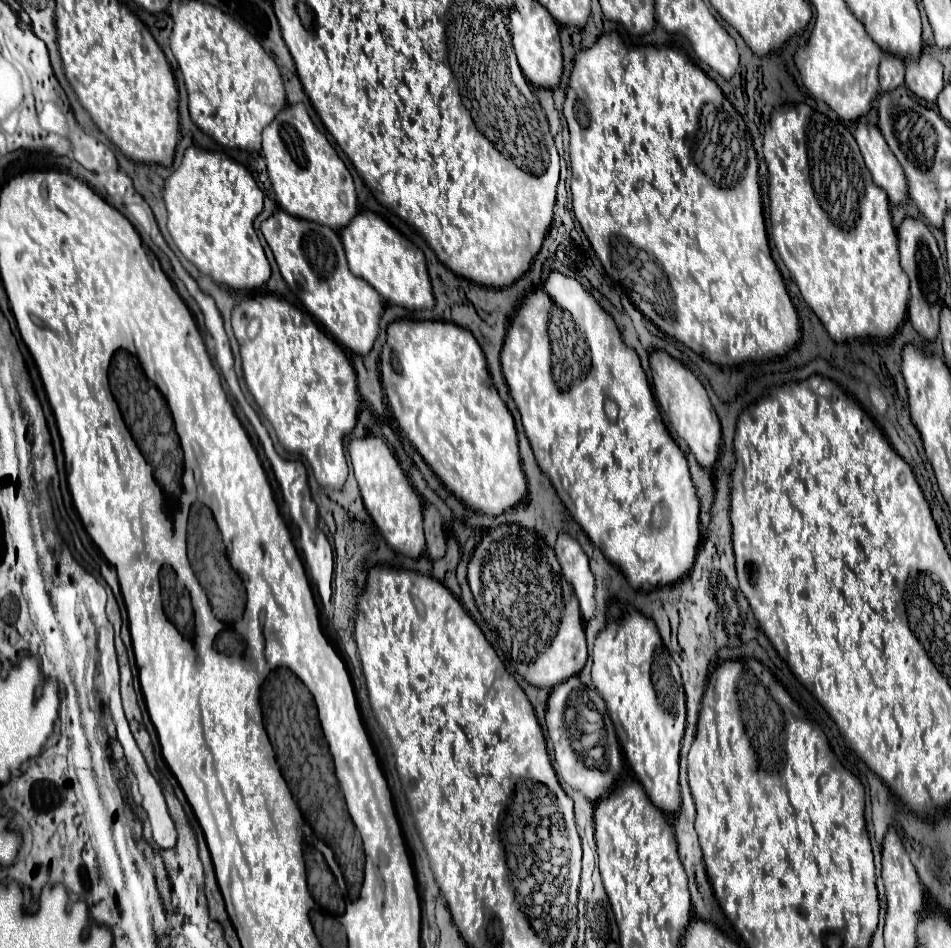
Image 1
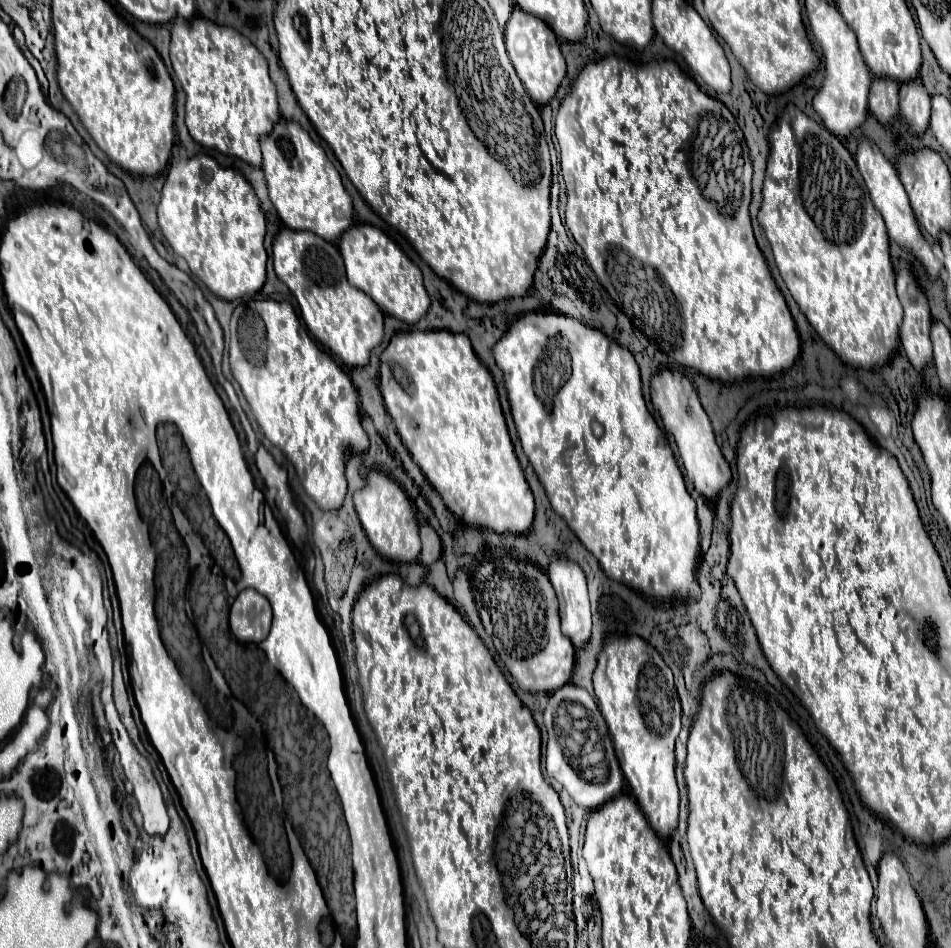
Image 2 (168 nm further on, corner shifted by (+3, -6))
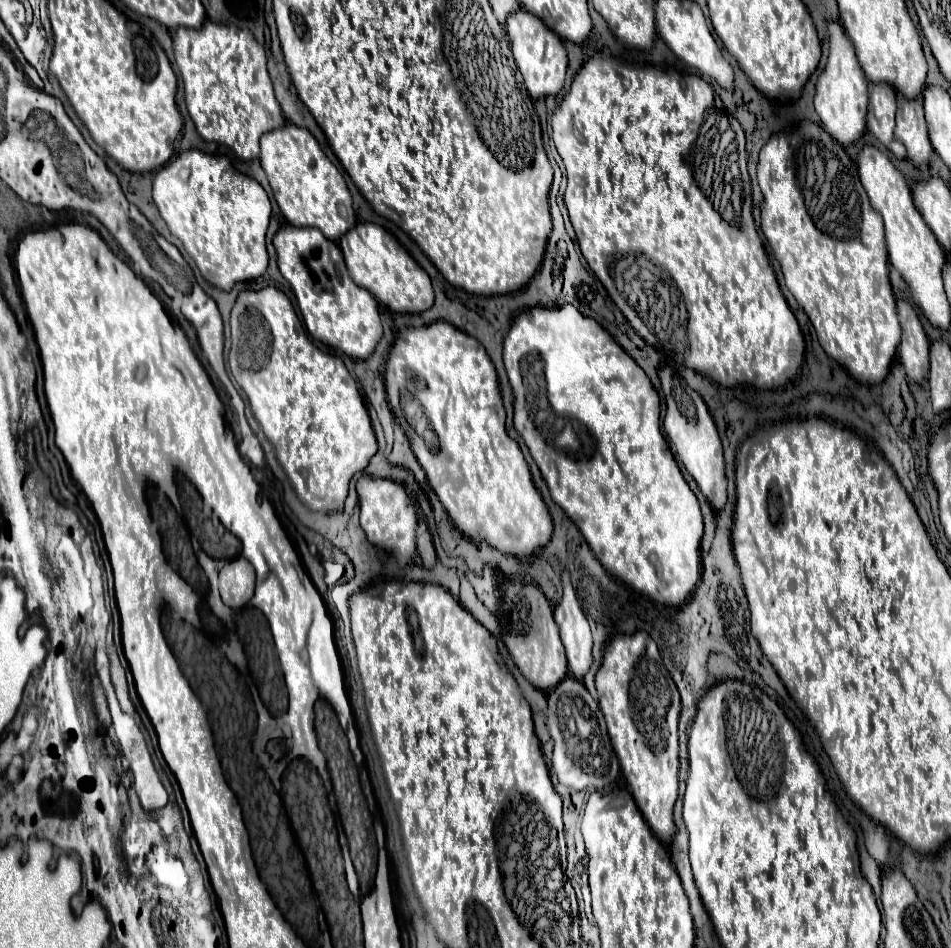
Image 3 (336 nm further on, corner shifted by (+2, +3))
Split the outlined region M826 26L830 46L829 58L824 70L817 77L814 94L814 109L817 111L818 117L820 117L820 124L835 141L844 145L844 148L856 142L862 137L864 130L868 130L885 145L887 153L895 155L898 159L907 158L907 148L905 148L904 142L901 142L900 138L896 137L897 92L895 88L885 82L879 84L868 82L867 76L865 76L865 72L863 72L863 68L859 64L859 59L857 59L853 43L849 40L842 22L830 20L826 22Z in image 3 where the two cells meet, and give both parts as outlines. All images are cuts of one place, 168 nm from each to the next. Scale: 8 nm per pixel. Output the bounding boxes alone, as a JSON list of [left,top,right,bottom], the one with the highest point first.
[[814,20,869,148],[866,83,907,159]]

